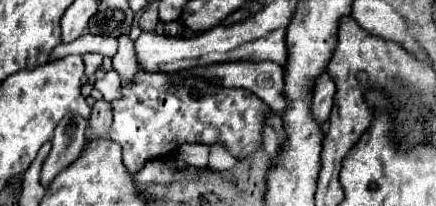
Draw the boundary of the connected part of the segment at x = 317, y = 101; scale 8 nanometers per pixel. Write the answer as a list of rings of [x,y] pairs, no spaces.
[[[322,73],[314,85],[314,97],[312,97],[312,105],[310,105],[310,111],[319,125],[323,125],[329,118],[334,93],[336,93],[334,81],[326,73]]]

